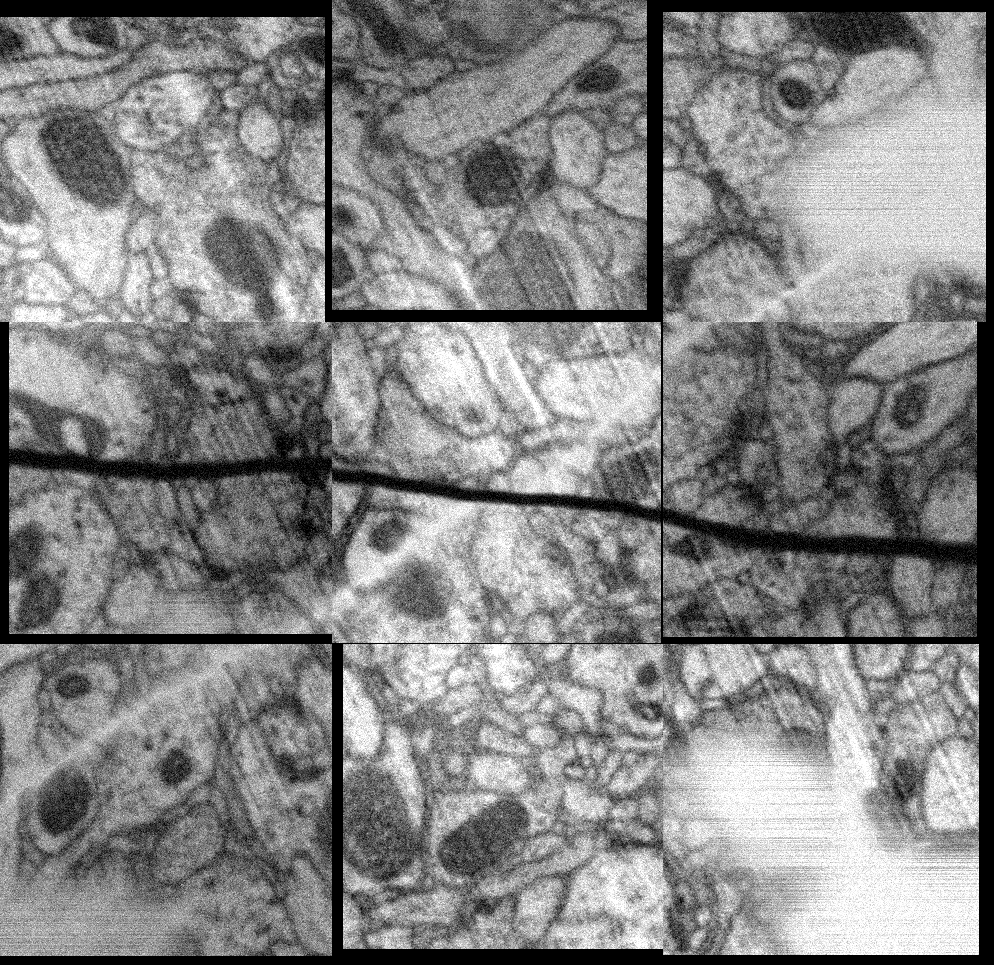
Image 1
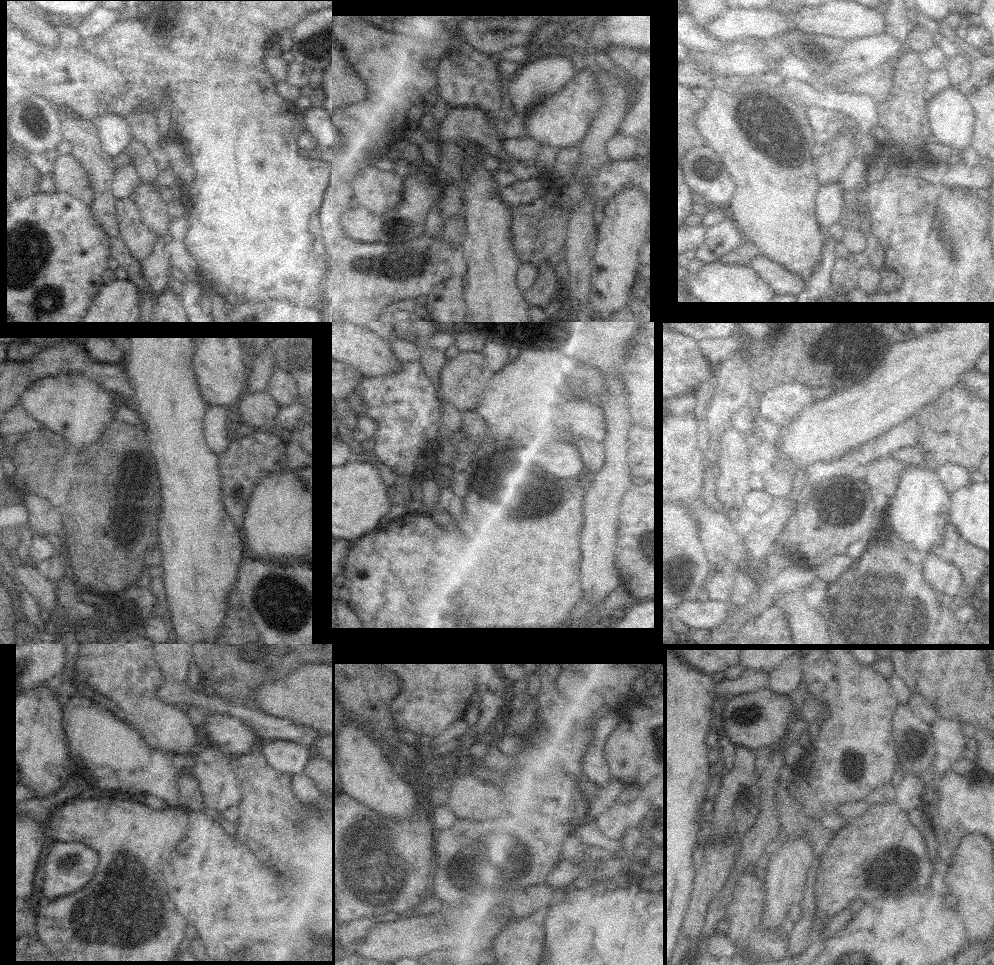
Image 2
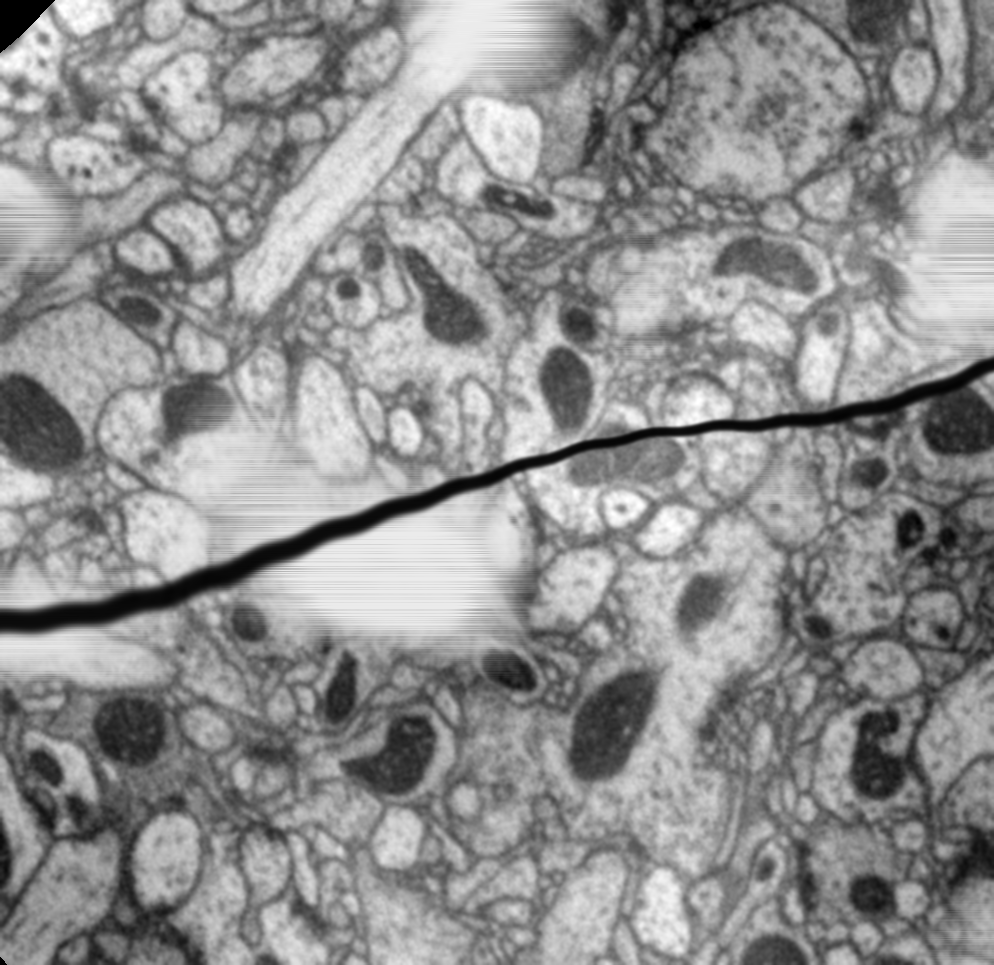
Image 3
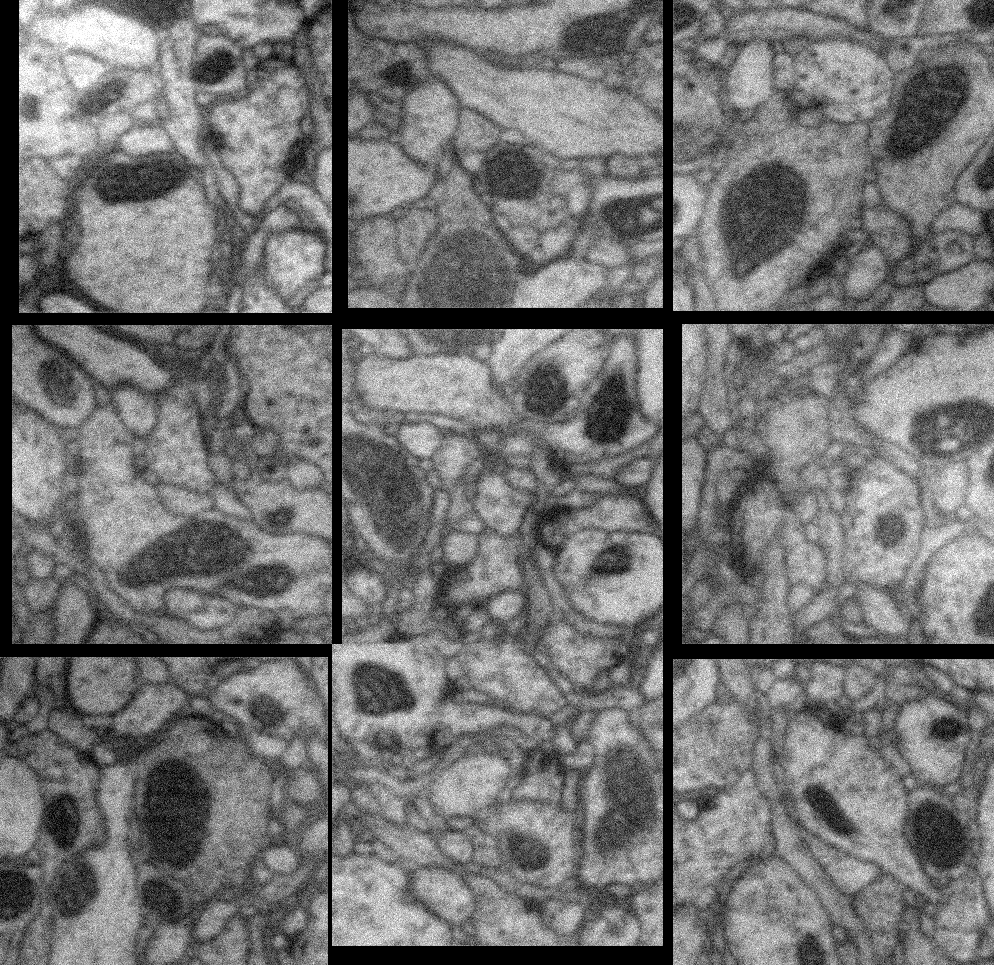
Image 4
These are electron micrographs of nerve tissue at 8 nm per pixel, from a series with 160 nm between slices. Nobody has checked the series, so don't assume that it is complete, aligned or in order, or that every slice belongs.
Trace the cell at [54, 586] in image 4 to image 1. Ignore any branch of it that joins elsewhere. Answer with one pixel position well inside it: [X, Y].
[945, 586]

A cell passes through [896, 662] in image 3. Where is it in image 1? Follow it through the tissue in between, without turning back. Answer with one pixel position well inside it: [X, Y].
[130, 599]

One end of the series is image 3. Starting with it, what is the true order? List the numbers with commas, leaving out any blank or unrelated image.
3, 2, 1, 4

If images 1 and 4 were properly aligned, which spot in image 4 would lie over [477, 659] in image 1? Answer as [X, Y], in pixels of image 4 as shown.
[522, 659]

